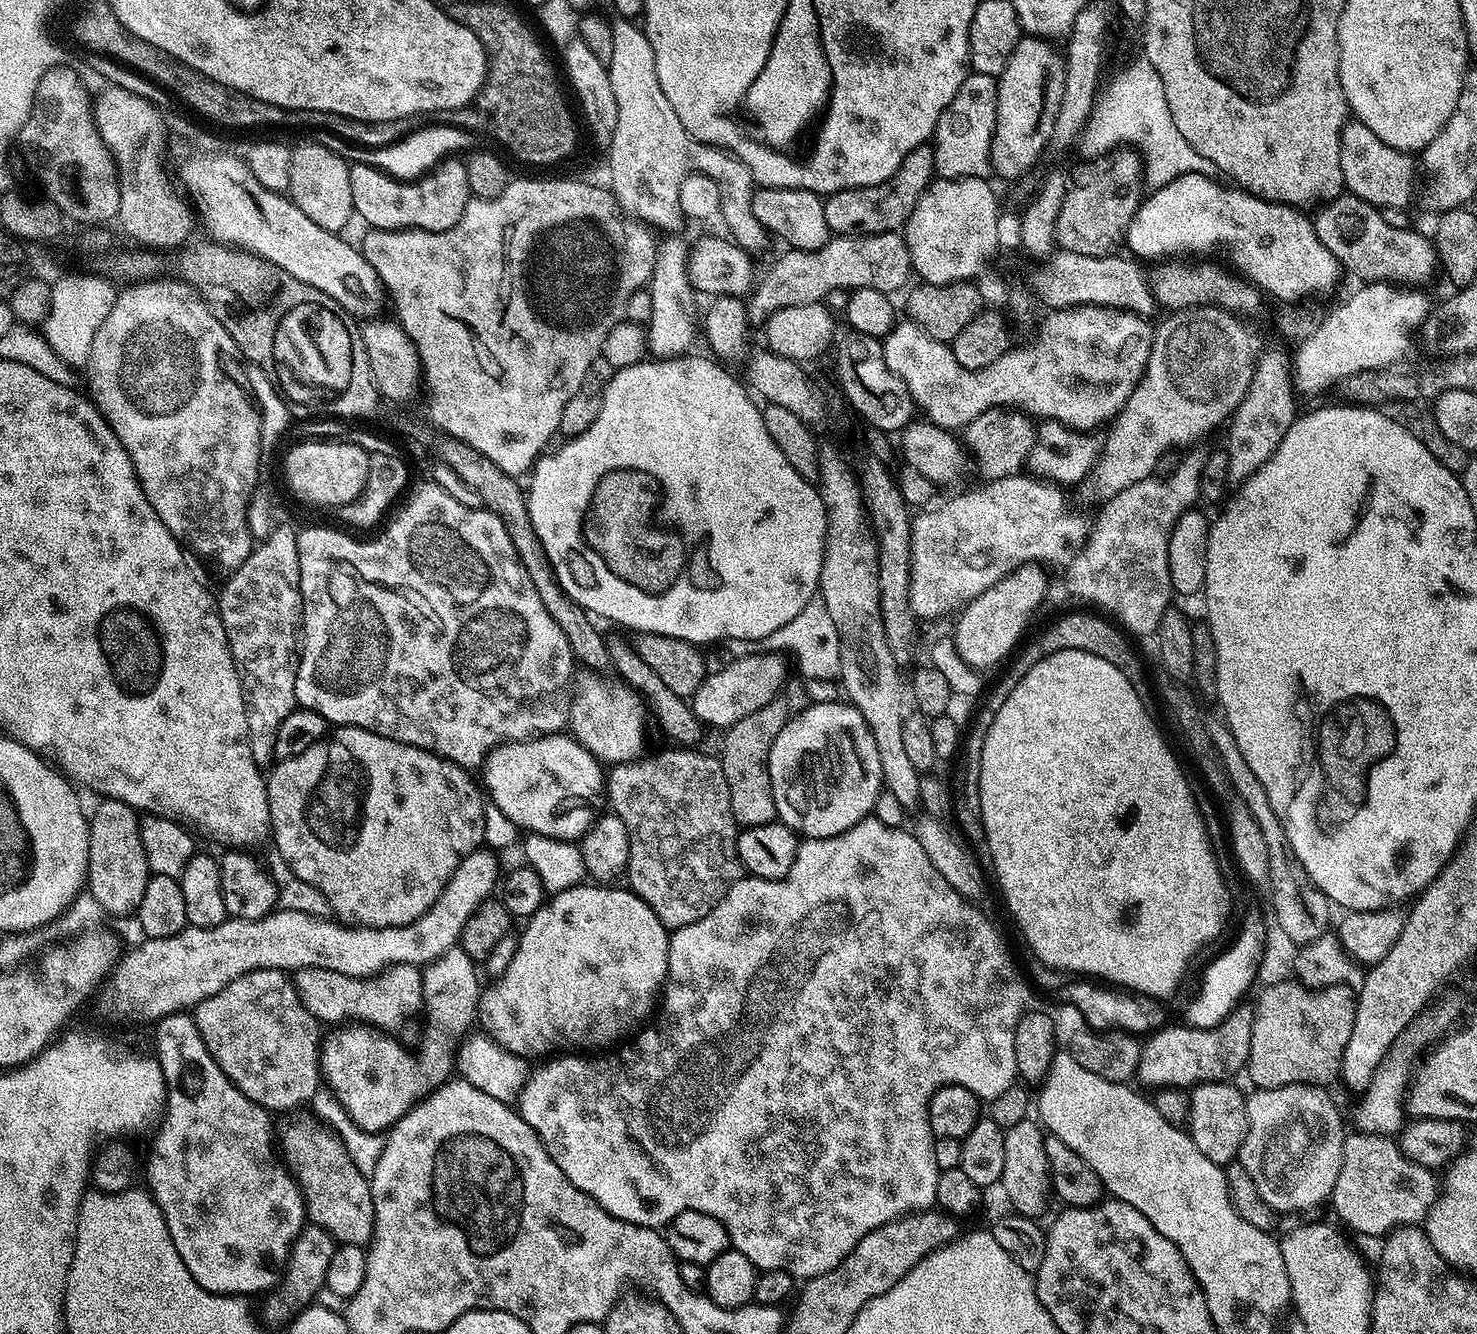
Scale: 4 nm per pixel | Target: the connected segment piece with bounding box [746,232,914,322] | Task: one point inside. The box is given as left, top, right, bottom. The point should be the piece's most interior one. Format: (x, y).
(798, 277)

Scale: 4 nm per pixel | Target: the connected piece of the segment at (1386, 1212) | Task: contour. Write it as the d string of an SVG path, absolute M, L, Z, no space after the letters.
M1359 1130L1353 1132L1353 1136L1351 1133L1344 1137L1342 1166L1330 1197L1330 1205L1336 1211L1335 1219L1341 1225L1349 1224L1354 1230L1353 1233L1362 1236L1383 1237L1396 1228L1423 1225L1438 1197L1437 1173L1408 1160L1399 1143L1391 1136L1376 1136L1373 1132Z

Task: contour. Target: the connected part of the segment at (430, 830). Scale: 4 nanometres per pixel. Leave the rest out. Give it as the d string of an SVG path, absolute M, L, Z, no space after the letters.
M340 726L331 734L325 735L310 750L302 750L289 760L281 760L266 776L268 786L268 805L270 806L270 818L272 819L271 839L276 839L276 848L280 851L282 859L288 863L288 868L293 877L302 882L310 882L310 886L318 886L322 894L332 906L337 921L349 926L362 928L401 928L414 923L442 894L446 882L458 870L461 860L471 852L477 851L485 843L484 841L484 807L486 796L481 785L472 781L473 773L467 768L459 768L449 760L443 760L432 752L422 750L418 746L403 744L397 740L391 740L385 736L374 734L365 728L349 728Z

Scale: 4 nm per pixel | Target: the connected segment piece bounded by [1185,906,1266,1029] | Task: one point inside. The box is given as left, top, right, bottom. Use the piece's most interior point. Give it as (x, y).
(1226, 979)

